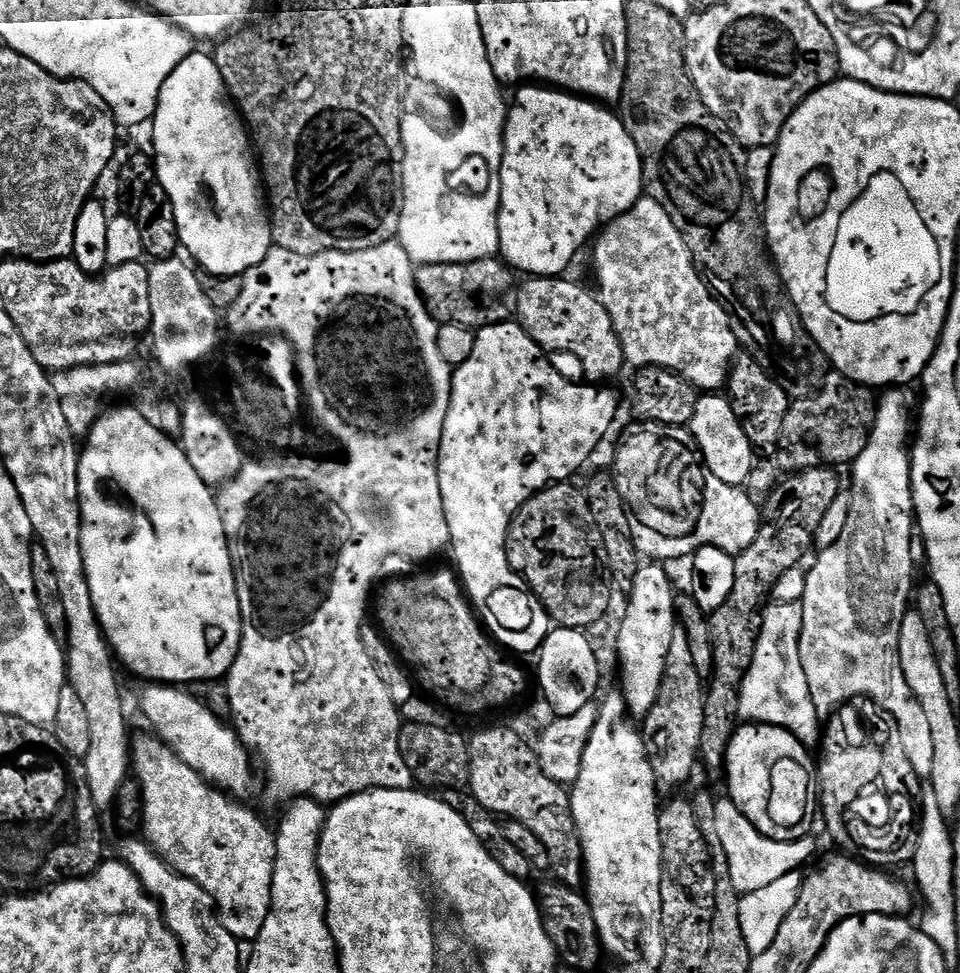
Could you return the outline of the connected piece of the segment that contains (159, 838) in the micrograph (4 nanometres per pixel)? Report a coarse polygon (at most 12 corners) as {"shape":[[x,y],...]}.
{"shape":[[155,734],[131,741],[143,835],[256,941],[276,837]]}

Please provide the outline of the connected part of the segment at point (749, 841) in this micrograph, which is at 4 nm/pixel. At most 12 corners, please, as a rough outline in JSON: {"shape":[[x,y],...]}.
{"shape":[[717,807],[718,842],[741,894],[803,869],[815,835],[771,840]]}

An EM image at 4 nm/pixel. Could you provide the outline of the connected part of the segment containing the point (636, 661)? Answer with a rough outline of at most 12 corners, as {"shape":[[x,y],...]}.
{"shape":[[664,568],[637,570],[614,637],[629,713],[645,717],[678,627]]}

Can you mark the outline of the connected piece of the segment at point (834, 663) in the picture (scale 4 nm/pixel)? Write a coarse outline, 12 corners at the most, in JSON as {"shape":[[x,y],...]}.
{"shape":[[908,396],[879,397],[846,530],[807,569],[816,712],[891,716],[917,776],[927,715],[898,654],[914,596]]}

